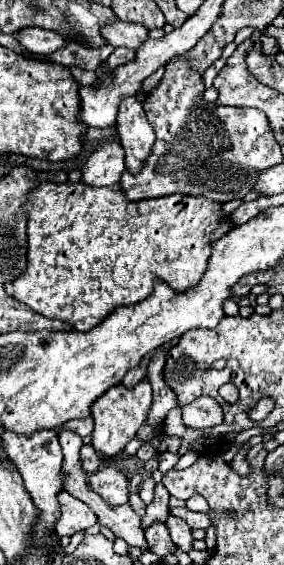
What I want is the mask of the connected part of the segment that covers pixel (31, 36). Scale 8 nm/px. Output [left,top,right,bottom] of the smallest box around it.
[16,28,66,54]

